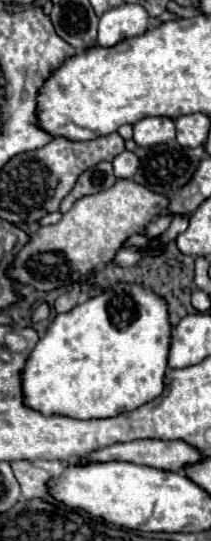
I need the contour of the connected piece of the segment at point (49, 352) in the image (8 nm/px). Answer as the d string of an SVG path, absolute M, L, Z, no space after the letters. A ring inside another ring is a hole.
M117 282L99 296L53 318L23 370L23 396L27 398L27 406L41 414L71 414L73 418L109 418L123 414L163 394L169 348L171 324L167 300L143 284Z

